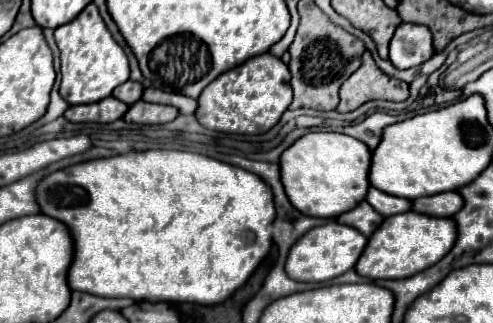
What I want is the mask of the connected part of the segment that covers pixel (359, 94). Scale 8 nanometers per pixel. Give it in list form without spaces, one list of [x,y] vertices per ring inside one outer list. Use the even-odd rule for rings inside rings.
[[[368,50],[362,56],[360,68],[342,84],[338,112],[352,112],[368,100],[394,100],[408,98],[408,84],[384,74]]]

